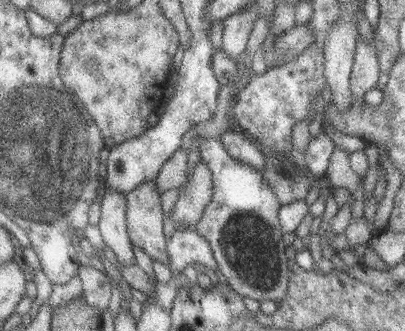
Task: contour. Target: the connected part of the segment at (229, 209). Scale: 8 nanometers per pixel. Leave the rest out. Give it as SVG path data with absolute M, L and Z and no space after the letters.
M200 137L199 157L212 173L214 185L212 200L204 209L203 215L194 225L194 230L207 240L212 249L218 271L227 279L228 286L239 295L257 301L279 301L287 291L289 280L288 258L285 256L284 233L279 225L279 200L263 177L261 171L250 165L236 161L223 147L220 138Z

